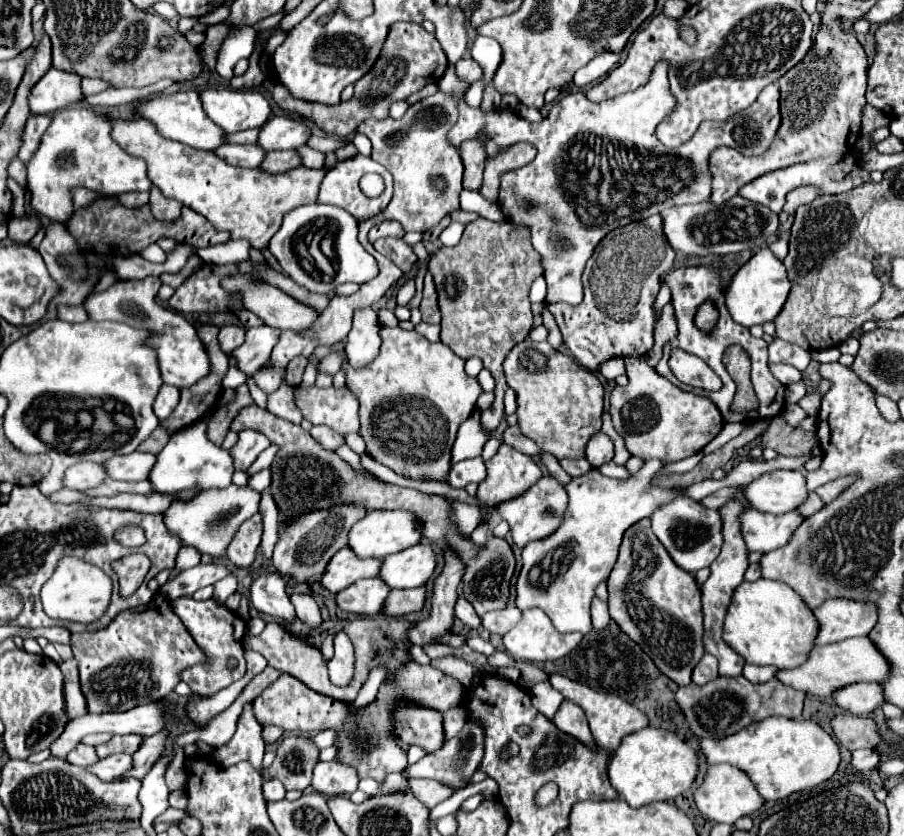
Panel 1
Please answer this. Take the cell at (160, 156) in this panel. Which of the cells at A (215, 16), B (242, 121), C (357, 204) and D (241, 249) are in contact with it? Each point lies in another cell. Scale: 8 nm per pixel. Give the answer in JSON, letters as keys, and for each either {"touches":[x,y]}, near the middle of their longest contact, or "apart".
{"A":"apart","B":"apart","C":{"touches":[320,185]},"D":{"touches":[243,238]}}

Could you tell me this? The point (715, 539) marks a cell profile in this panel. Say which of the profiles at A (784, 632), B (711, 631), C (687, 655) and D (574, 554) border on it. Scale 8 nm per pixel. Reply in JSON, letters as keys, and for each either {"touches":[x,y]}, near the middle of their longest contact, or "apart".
{"A":"apart","B":{"touches":[723,538]},"C":{"touches":[667,550]},"D":{"touches":[659,504]}}

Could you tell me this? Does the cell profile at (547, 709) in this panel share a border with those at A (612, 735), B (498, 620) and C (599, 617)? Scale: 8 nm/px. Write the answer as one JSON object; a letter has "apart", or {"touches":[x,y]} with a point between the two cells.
{"A":{"touches":[555,688]},"B":"apart","C":"apart"}

